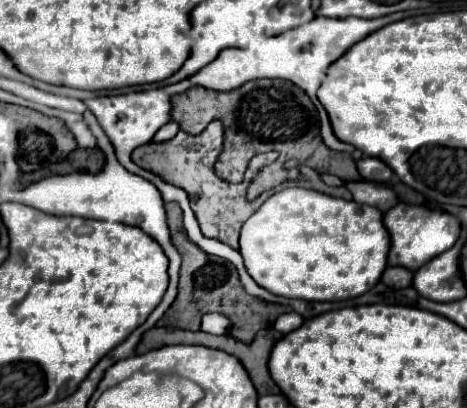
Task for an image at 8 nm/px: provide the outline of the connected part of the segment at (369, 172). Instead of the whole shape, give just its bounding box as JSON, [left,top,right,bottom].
[357,157,393,181]

